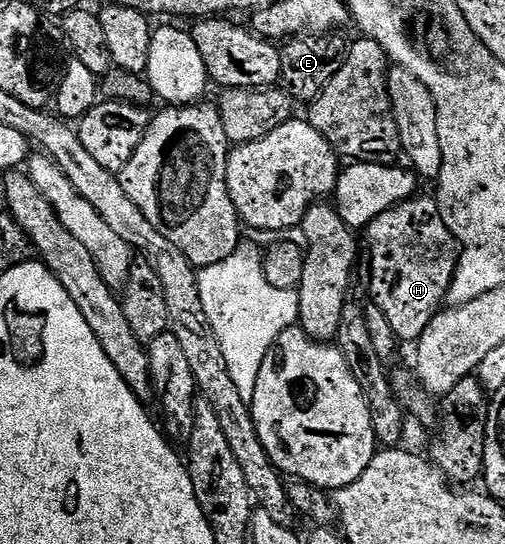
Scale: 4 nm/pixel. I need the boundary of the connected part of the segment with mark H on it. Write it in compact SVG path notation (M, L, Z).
M417 194L382 213L366 229L372 258L370 299L382 309L401 344L415 344L430 321L445 306L456 272L458 244L450 233L435 198Z

